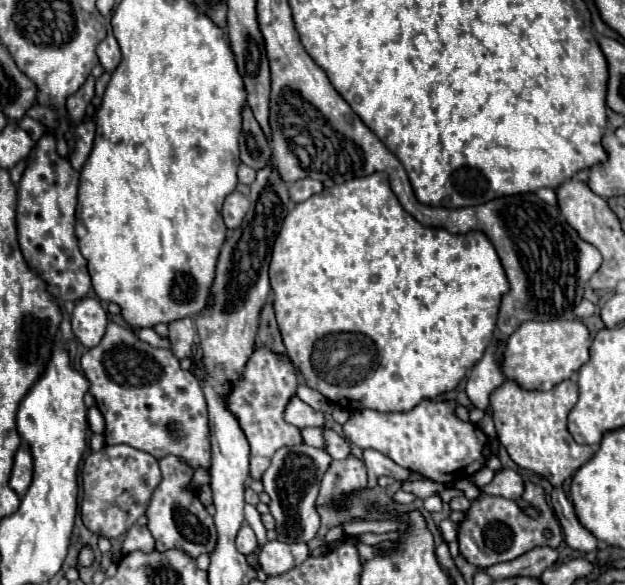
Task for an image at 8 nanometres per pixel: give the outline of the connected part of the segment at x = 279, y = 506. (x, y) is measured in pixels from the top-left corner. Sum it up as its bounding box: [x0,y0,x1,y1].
[261,443,331,543]

